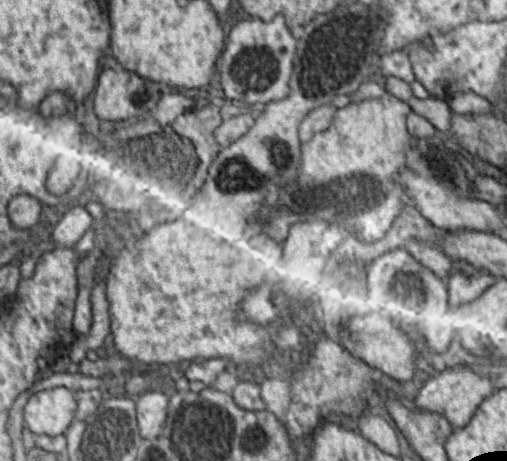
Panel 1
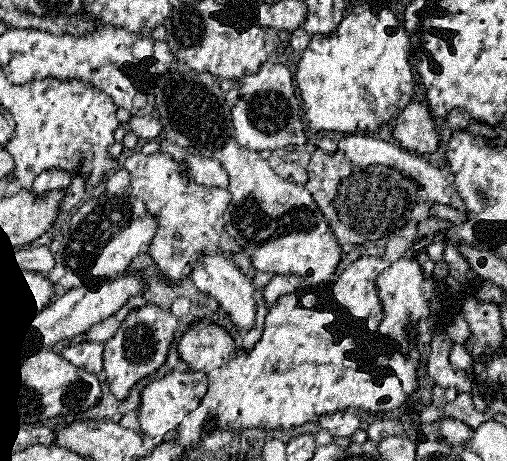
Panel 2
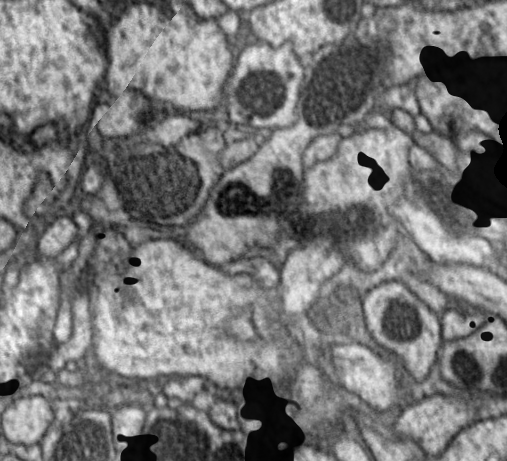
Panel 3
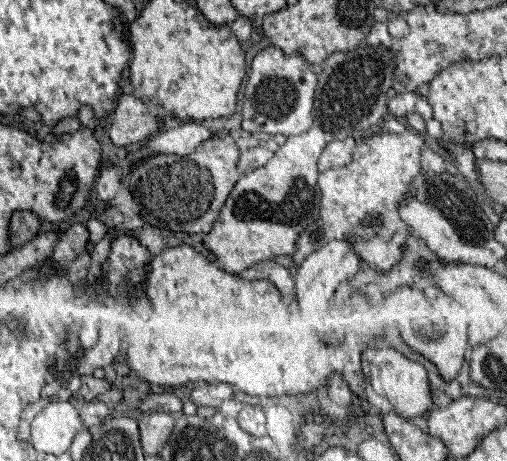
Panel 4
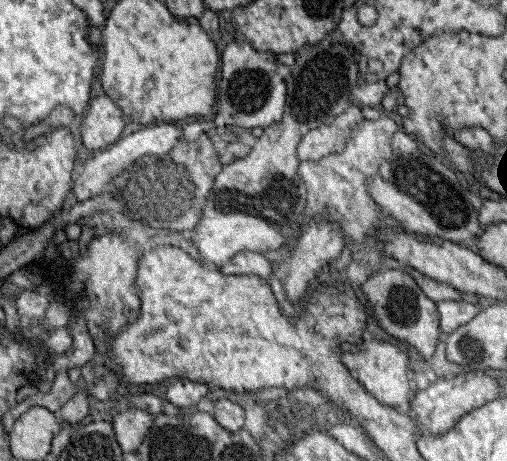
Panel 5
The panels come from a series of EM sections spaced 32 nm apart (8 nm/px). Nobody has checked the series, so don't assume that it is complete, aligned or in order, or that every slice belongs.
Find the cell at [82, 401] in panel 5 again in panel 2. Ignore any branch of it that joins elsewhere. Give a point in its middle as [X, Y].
[455, 433]

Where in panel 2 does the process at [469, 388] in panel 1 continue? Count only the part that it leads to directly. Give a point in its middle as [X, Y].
[113, 449]

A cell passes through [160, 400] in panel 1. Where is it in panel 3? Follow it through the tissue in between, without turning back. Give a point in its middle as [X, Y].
[128, 421]

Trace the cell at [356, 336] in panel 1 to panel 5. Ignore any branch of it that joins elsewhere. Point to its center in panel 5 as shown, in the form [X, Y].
[386, 370]

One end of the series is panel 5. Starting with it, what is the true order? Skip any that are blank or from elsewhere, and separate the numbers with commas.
5, 2, 4, 3, 1

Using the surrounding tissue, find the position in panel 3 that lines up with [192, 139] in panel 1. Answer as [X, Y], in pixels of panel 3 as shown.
[194, 161]

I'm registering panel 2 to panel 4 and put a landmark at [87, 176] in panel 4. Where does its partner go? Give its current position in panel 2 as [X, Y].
[461, 181]

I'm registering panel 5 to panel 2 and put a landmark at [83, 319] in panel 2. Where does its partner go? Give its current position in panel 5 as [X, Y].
[454, 276]

